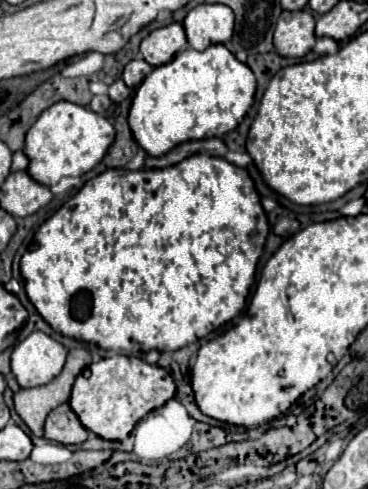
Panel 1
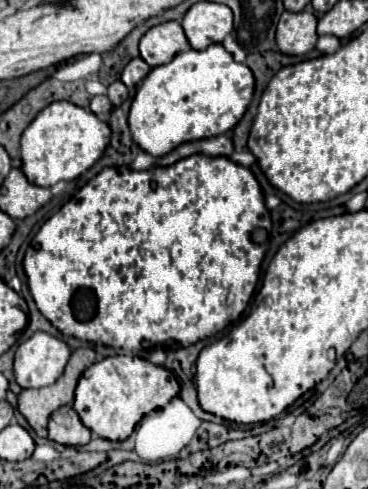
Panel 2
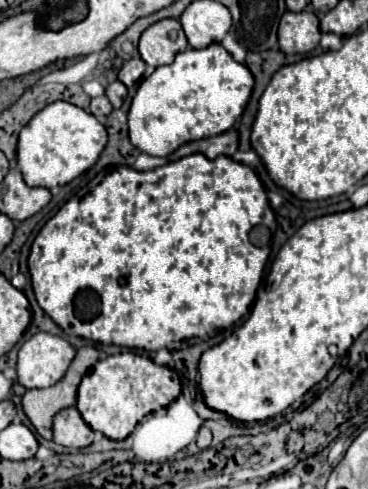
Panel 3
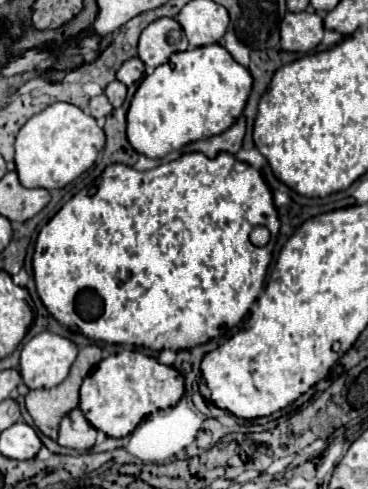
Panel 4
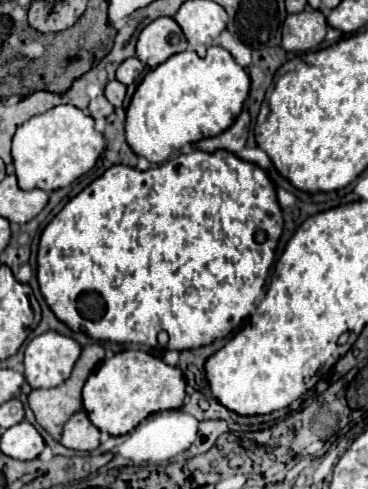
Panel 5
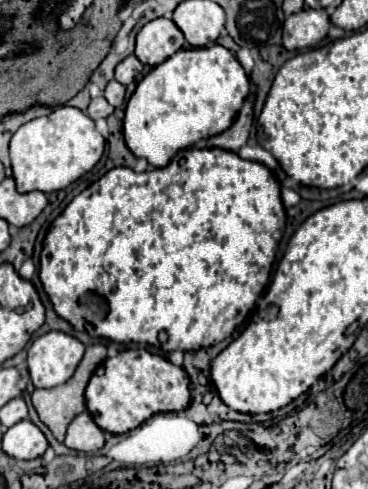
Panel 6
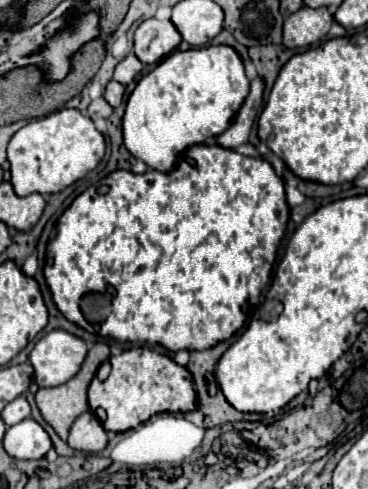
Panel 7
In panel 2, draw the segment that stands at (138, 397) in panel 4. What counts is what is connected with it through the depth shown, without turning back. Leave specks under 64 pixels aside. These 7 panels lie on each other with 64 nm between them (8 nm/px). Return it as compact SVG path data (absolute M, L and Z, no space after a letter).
M116 354L94 362L92 370L84 370L76 388L74 410L92 432L108 440L124 440L132 434L134 426L140 422L142 416L156 408L164 408L164 404L176 398L178 392L178 380L164 366L156 366L138 356Z

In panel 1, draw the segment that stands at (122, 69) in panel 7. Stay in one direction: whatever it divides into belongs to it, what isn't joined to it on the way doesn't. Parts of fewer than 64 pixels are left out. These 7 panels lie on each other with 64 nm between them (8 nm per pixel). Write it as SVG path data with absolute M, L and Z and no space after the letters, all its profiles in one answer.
M132 60L126 64L122 80L130 90L136 90L150 72L152 72L152 66L146 60Z

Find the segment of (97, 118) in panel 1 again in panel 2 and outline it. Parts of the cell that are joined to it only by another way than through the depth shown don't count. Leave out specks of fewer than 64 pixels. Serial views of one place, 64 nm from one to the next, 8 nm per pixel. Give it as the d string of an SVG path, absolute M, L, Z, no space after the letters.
M60 100L48 104L22 132L20 158L22 172L30 184L52 188L58 182L68 182L92 168L110 142L110 128L100 122L90 110L72 102Z

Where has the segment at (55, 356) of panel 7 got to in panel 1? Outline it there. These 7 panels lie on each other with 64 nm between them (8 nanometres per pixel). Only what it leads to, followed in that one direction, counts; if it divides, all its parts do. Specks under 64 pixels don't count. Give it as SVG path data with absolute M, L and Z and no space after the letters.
M32 332L12 352L12 374L20 388L52 382L64 368L68 350L44 332Z

